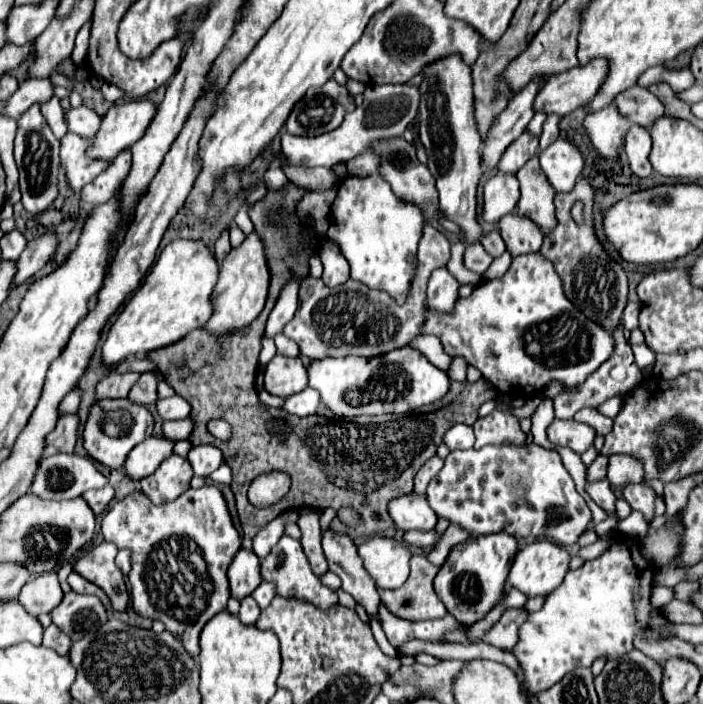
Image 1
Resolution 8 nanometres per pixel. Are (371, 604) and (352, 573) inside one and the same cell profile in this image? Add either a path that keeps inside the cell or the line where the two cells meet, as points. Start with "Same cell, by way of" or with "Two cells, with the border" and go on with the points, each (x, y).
Same cell, by way of (367, 586)

